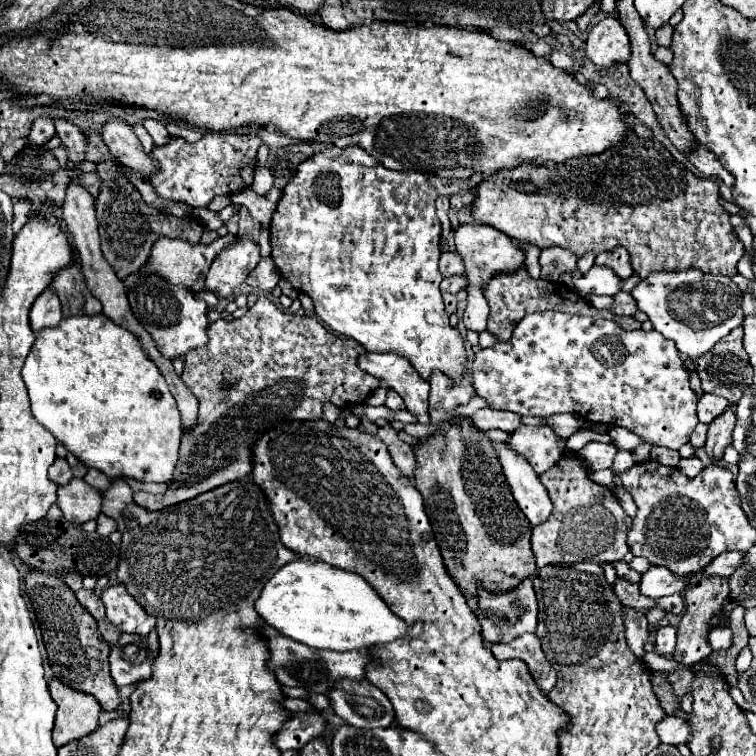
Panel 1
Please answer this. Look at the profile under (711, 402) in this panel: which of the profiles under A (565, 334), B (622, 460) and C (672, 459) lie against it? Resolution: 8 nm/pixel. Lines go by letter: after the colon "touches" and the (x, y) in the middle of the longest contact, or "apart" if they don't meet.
A: touches (696, 410)
B: apart
C: apart

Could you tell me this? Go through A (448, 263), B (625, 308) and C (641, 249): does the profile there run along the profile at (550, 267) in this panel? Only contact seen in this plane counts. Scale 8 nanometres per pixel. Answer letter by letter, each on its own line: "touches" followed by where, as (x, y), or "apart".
A: apart
B: apart
C: touches (562, 248)

